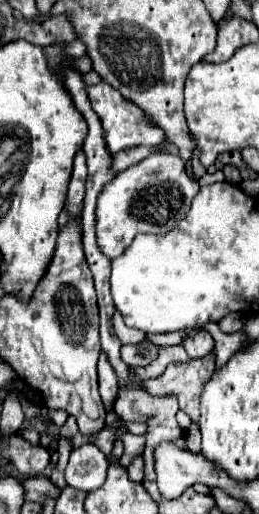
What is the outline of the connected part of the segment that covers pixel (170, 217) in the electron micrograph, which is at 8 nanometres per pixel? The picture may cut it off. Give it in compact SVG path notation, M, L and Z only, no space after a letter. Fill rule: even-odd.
M151 154L143 162L131 166L129 170L123 170L117 174L115 180L111 180L97 202L97 242L103 254L109 258L119 256L137 234L163 234L165 230L171 230L179 220L187 216L187 210L191 206L193 196L201 190L199 182L187 174L185 162L179 154Z

